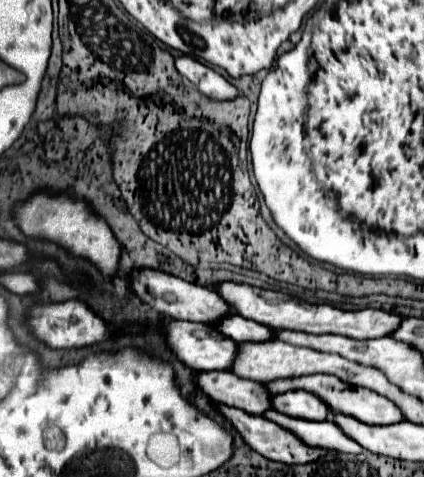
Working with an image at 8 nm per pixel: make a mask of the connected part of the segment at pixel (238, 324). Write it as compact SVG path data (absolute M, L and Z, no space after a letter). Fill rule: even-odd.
M238 314L226 316L224 322L216 324L216 330L224 332L224 336L232 338L238 344L240 342L268 342L268 340L276 338L276 334L272 332L272 328L268 328L264 324L258 324L254 320L242 318Z

